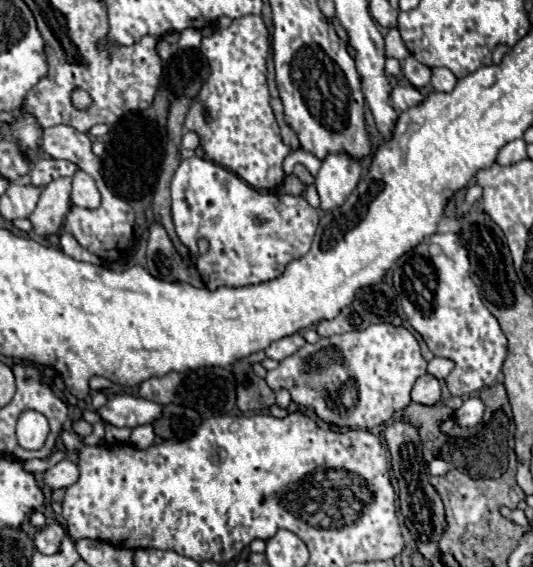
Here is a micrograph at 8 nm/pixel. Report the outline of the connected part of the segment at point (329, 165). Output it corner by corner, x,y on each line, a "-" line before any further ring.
328,153
316,175
316,189
320,195
320,209
332,211
354,191
362,173
362,163
346,153

